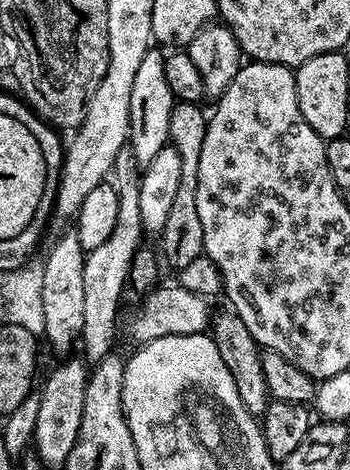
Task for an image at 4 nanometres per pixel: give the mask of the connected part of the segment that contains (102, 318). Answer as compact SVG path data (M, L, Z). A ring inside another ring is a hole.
M128 147L121 148L110 170L107 182L119 194L119 218L115 230L111 230L107 242L95 246L85 253L83 262L83 330L80 345L85 346L84 359L90 365L100 362L114 349L113 339L117 336L117 311L121 308L121 295L129 284L131 262L142 247L141 236L146 235L143 220L139 218L139 186L142 169Z

